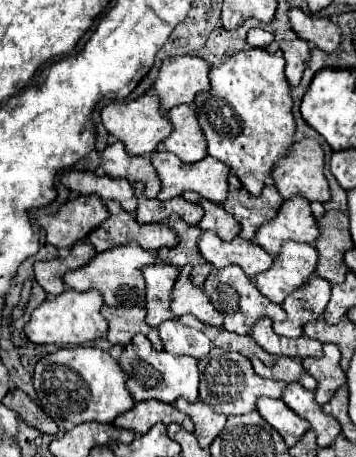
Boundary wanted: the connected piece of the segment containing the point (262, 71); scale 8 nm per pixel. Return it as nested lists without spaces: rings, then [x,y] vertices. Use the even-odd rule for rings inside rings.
[[[249,47],[247,51],[237,51],[225,57],[225,61],[209,71],[211,89],[197,93],[193,101],[193,109],[197,115],[197,121],[201,125],[201,131],[207,139],[207,155],[223,161],[233,169],[233,173],[239,177],[241,185],[251,193],[259,195],[275,161],[287,153],[287,149],[293,143],[295,133],[295,121],[291,115],[291,95],[289,95],[289,83],[283,73],[285,59],[281,51],[267,53],[259,47]]]

